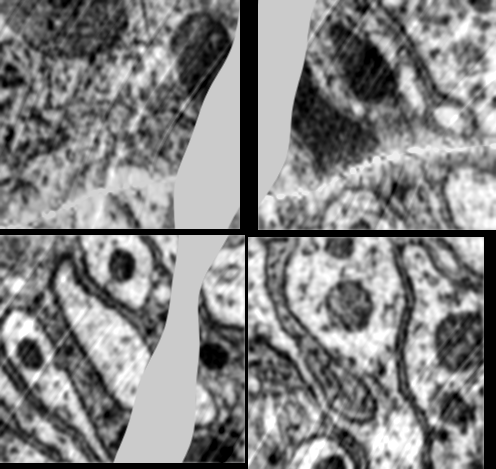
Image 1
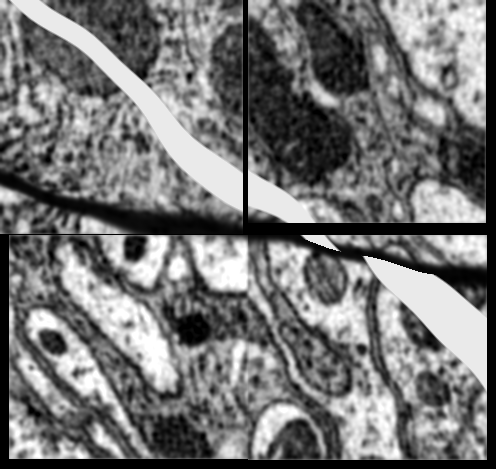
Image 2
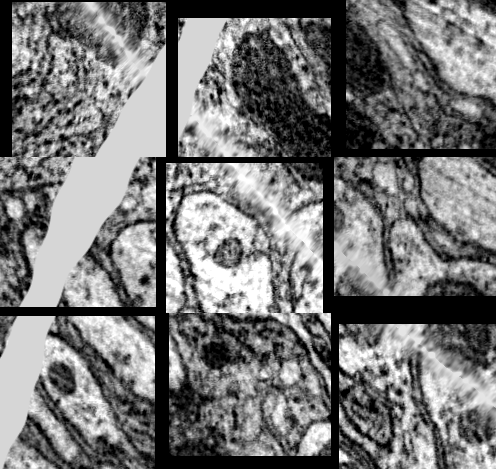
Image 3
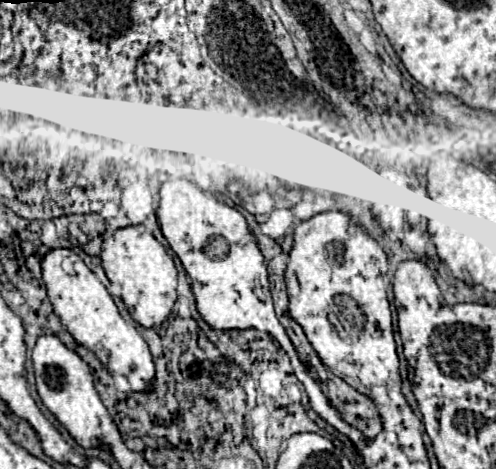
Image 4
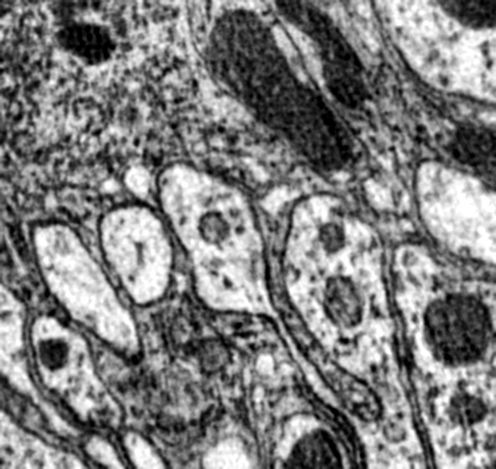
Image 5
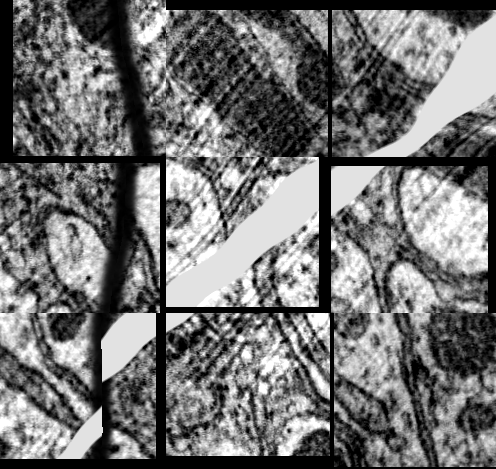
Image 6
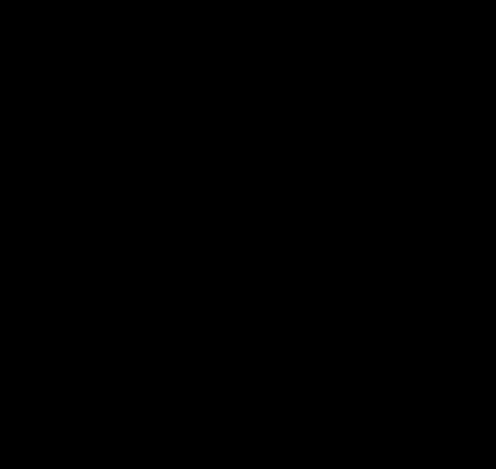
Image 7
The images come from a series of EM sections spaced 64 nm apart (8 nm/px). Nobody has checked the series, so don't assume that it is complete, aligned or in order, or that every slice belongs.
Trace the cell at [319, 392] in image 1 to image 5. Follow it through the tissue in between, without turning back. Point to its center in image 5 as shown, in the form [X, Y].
[233, 274]

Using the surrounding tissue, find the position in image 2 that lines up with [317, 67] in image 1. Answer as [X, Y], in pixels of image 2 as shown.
[287, 57]

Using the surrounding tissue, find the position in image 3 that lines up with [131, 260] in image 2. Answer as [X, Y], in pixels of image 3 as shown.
[142, 294]

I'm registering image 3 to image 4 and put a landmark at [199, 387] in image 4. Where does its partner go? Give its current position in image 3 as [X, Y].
[220, 371]

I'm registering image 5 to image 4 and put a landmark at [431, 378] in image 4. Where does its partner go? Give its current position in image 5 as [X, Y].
[425, 361]

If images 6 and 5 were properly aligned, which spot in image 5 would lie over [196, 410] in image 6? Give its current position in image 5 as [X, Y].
[198, 410]

